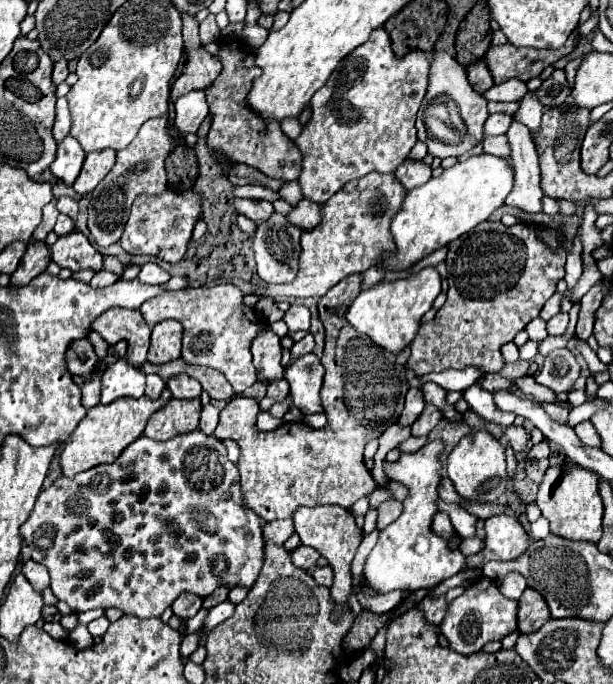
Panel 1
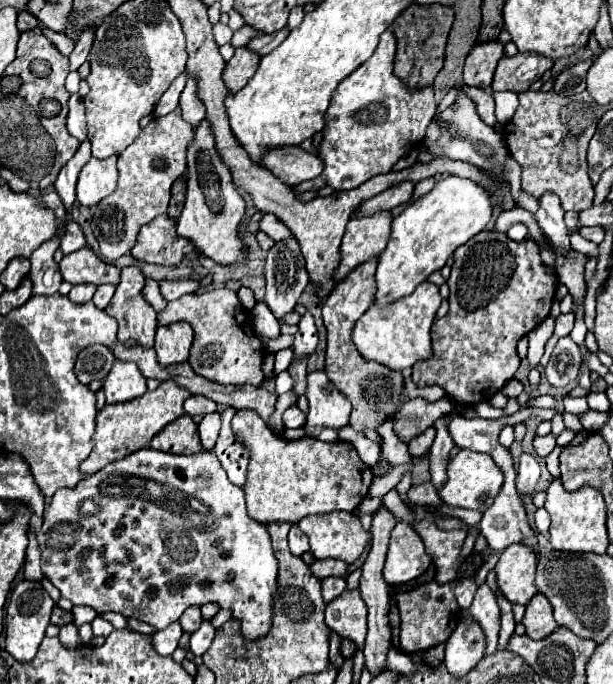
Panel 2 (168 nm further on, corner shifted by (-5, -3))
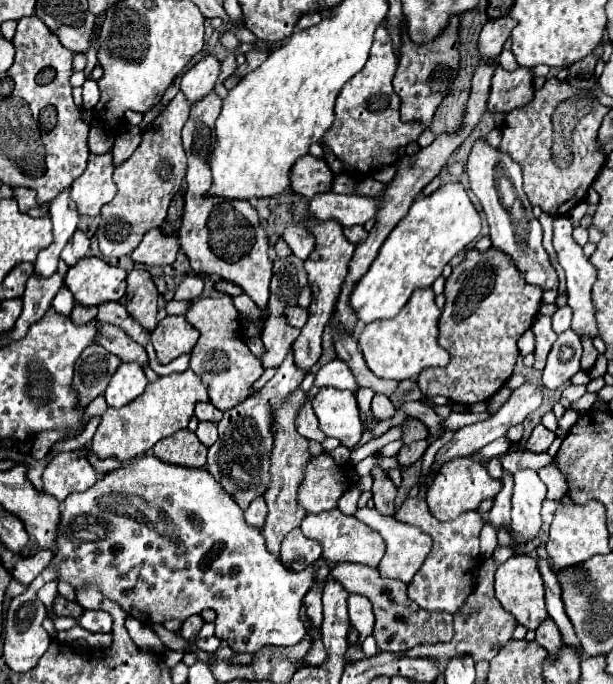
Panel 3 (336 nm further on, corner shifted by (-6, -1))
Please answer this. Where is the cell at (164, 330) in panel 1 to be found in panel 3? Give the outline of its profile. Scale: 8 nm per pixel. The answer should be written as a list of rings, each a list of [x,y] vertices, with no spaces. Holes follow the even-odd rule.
[[[166,316],[152,332],[152,346],[160,364],[168,364],[182,354],[190,354],[196,340],[198,330],[192,328],[184,316]]]

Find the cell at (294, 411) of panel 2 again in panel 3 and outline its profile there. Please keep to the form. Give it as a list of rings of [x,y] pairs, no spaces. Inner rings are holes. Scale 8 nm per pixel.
[[[308,399],[305,405],[298,410],[296,414],[296,430],[308,440],[322,442],[326,436],[320,432],[319,423],[311,406],[311,400]]]

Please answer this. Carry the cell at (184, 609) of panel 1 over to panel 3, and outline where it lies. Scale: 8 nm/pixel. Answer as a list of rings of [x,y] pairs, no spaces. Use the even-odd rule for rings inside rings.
[[[190,616],[190,618],[186,618],[184,624],[182,624],[182,630],[180,630],[182,638],[184,638],[184,640],[194,640],[194,638],[198,636],[202,624],[204,624],[202,616]]]

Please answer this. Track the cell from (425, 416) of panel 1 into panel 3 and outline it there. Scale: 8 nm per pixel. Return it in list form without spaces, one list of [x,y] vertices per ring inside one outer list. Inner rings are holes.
[[[418,440],[418,442],[412,442],[412,444],[402,446],[402,450],[398,452],[396,458],[398,458],[400,464],[410,466],[410,464],[414,464],[416,460],[422,458],[422,454],[424,454],[426,448],[428,448],[428,440]]]

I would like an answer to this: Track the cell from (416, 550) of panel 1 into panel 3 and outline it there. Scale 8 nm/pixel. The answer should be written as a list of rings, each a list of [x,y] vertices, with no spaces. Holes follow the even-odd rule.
[[[358,508],[356,514],[354,514],[358,520],[366,522],[372,530],[380,532],[384,542],[386,542],[386,554],[384,558],[380,560],[378,564],[378,572],[382,578],[396,578],[396,580],[402,580],[406,584],[412,582],[414,574],[420,570],[420,566],[424,564],[428,552],[430,552],[430,546],[432,546],[432,538],[428,534],[424,534],[420,528],[416,526],[410,526],[410,524],[402,524],[398,522],[396,518],[392,516],[382,516],[378,514],[374,508]]]

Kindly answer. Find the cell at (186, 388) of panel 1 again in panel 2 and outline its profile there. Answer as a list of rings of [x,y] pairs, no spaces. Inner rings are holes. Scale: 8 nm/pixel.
[[[191,396],[185,400],[185,412],[189,416],[195,416],[195,414],[209,414],[209,412],[217,412],[217,404],[205,396]]]

